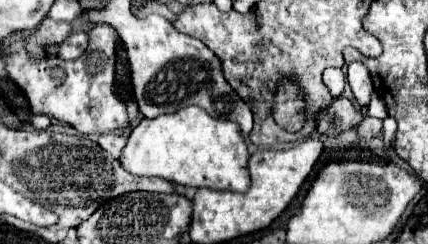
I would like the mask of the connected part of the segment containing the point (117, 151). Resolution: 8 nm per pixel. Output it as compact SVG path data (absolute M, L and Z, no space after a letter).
M103 134L103 136L97 138L97 144L103 150L107 150L113 158L119 158L121 156L121 150L127 144L127 136L125 134Z

